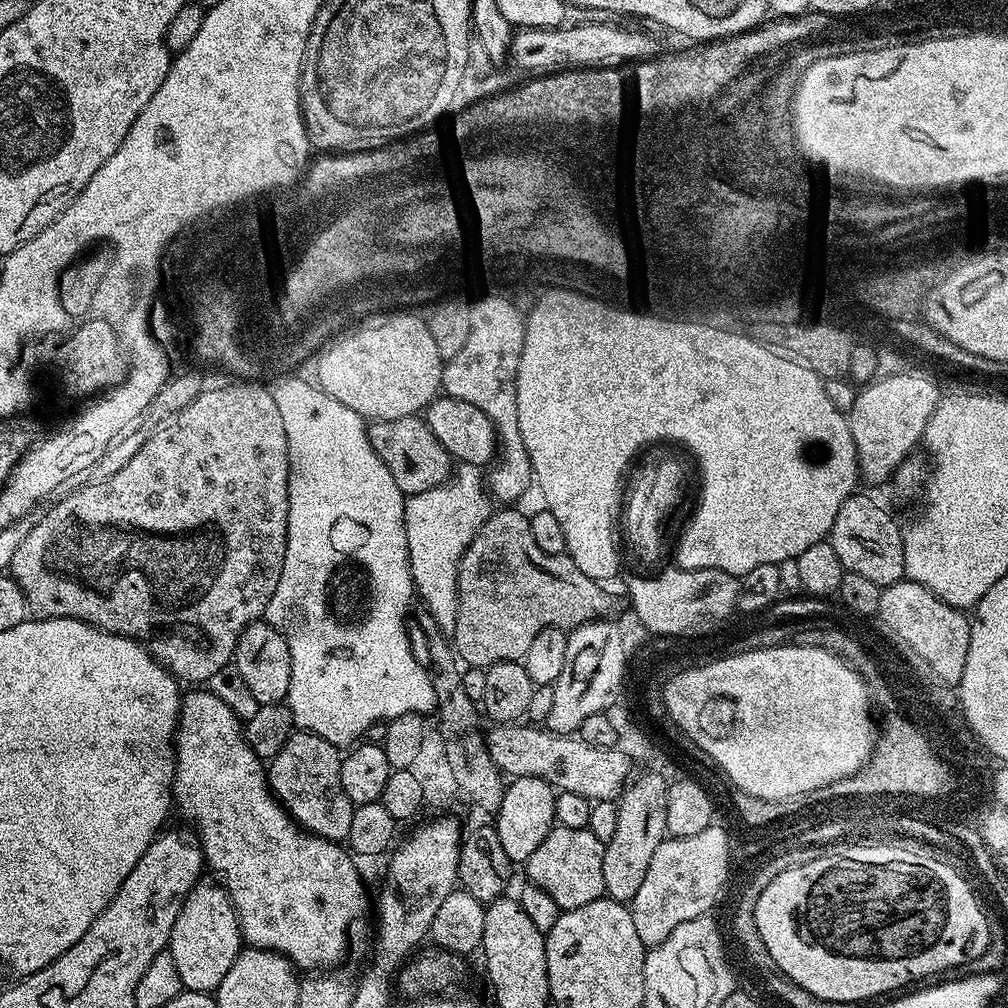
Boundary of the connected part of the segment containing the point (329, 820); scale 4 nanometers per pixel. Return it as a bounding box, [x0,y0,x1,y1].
[266,730,354,842]

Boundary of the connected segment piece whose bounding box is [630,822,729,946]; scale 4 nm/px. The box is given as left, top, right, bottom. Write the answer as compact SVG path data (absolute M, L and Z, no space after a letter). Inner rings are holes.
M713 822L706 830L689 836L673 836L666 838L654 850L654 858L650 858L650 870L646 870L646 878L642 886L638 886L638 894L630 901L634 930L638 930L638 938L645 946L655 946L669 937L679 920L687 920L698 912L703 912L712 904L724 879L725 852L724 836L729 829Z

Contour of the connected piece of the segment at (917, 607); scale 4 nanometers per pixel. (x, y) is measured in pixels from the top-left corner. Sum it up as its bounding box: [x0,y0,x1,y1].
[879,578,970,680]

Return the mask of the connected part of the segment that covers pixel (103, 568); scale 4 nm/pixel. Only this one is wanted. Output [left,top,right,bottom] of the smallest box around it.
[10,382,288,686]

